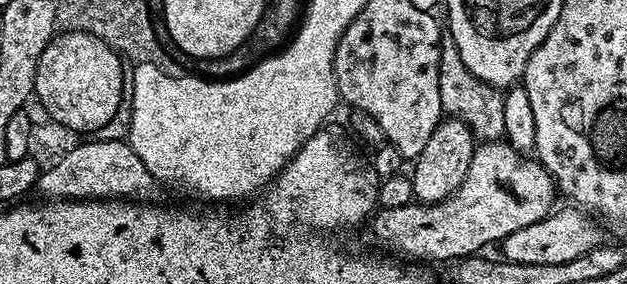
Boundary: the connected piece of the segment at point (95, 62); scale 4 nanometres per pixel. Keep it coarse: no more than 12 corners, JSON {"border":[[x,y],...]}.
{"border":[[90,33],[54,35],[33,83],[84,134],[123,108],[127,76]]}

